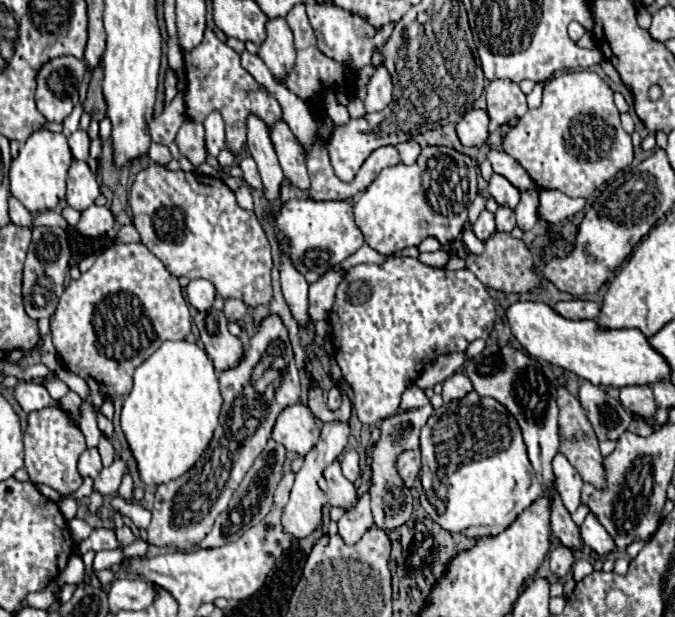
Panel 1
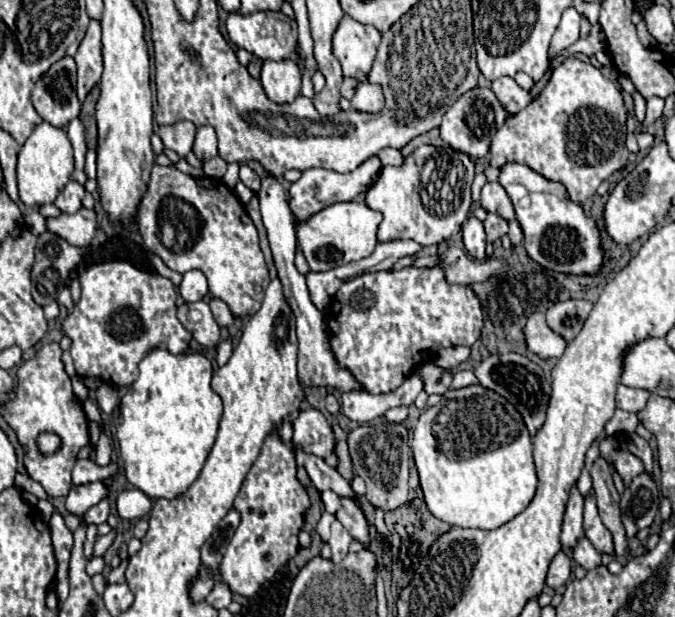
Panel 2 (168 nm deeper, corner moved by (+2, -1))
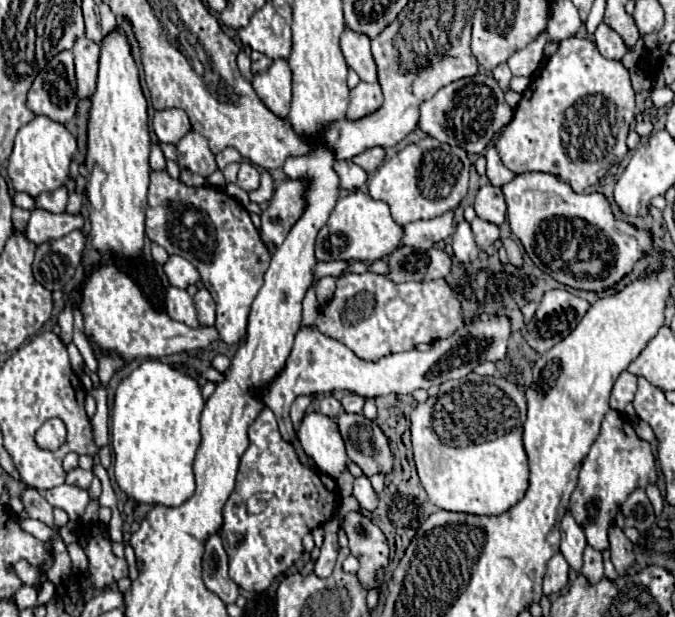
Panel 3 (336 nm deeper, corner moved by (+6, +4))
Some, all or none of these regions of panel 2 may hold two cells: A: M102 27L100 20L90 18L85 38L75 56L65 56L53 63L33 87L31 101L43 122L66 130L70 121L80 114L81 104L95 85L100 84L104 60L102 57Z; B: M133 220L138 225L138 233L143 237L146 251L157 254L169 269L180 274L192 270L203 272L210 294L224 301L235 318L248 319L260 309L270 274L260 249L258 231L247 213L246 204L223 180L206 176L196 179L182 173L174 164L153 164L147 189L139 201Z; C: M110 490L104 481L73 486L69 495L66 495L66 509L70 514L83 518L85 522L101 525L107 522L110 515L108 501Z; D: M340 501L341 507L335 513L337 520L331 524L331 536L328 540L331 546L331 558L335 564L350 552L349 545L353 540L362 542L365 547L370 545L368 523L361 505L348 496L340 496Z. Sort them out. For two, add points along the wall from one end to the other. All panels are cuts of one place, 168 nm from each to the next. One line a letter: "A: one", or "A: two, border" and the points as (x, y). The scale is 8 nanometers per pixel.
A: two, border (74, 56), (73, 59), (77, 68), (74, 92), (81, 102)
B: one
C: two, border (107, 497), (105, 496), (93, 504), (84, 513), (83, 517)
D: two, border (337, 519), (345, 529), (354, 539)

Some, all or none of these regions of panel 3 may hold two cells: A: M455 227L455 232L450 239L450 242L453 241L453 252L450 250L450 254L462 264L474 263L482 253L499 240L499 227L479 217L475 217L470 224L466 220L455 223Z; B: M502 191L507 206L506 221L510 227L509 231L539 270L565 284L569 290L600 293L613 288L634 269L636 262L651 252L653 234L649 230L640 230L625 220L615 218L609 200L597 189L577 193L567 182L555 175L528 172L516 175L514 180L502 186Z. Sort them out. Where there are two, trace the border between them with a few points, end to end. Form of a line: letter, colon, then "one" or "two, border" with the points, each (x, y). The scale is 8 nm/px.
A: two, border (470, 224), (474, 242), (482, 252)
B: one

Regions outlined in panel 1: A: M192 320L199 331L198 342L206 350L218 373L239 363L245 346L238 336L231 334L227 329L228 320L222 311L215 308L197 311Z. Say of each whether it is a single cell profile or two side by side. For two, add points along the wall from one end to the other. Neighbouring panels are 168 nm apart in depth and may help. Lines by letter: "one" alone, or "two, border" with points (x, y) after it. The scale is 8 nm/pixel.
A: one

